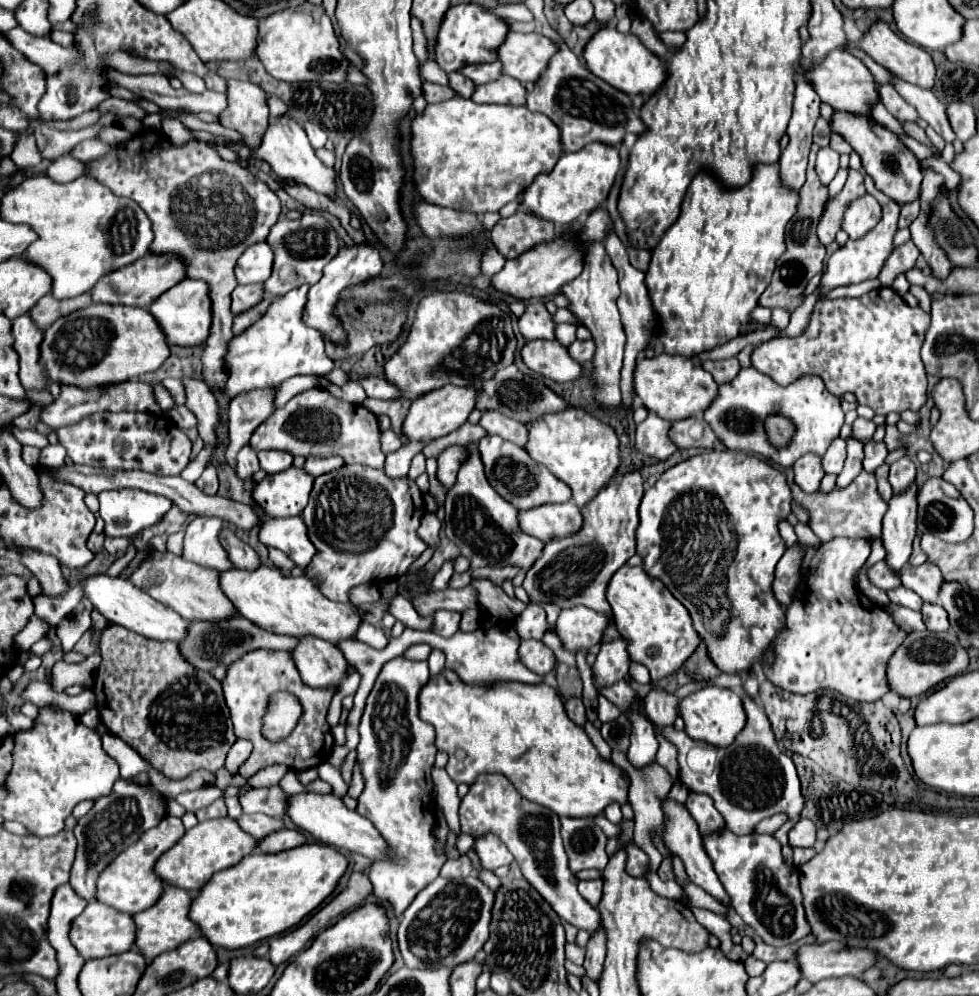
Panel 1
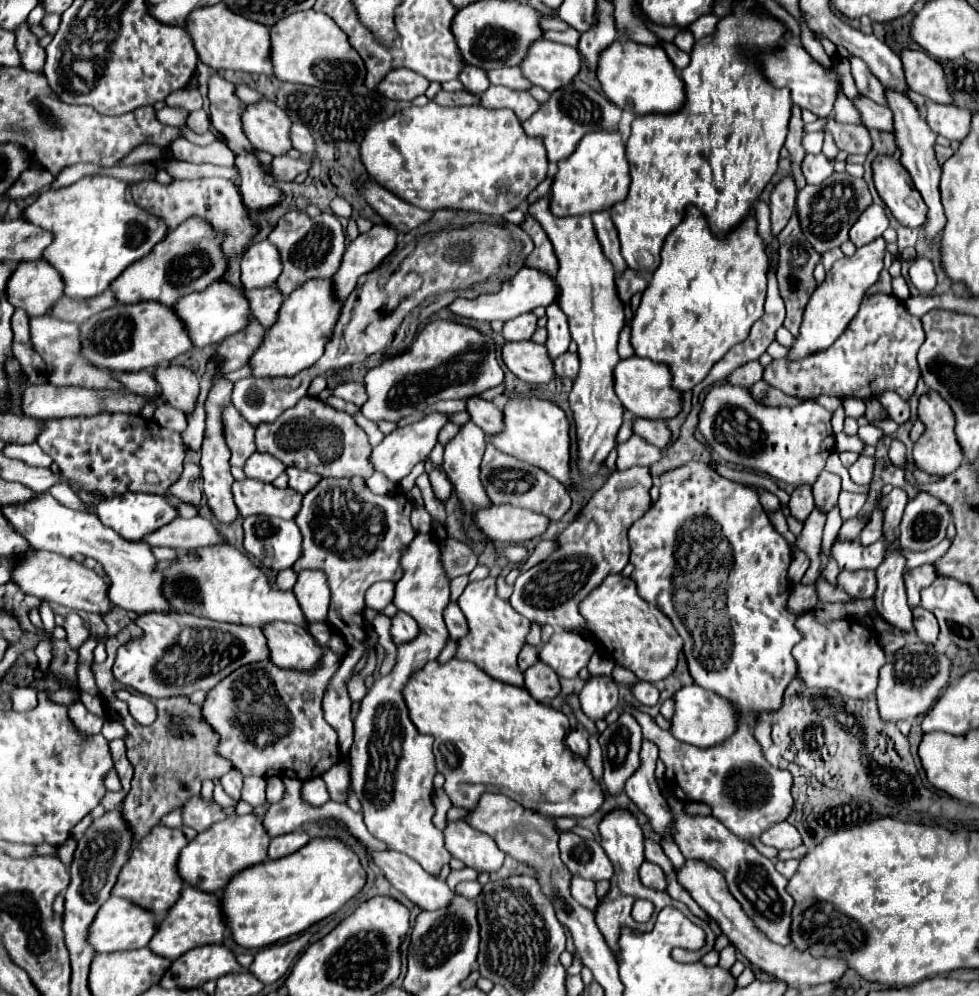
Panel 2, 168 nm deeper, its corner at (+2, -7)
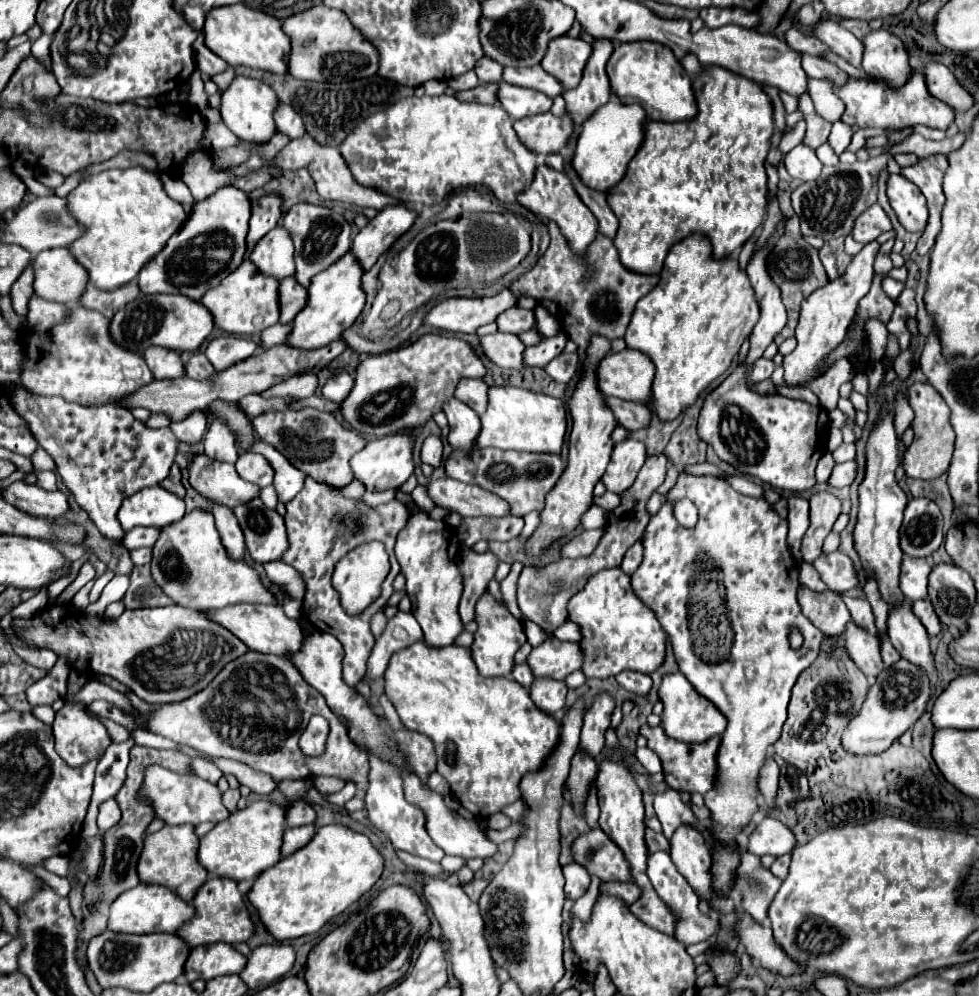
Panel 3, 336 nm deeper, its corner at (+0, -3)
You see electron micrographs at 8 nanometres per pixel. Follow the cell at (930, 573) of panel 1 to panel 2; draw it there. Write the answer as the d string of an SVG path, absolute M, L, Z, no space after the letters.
M923 564L919 568L913 568L913 570L907 570L905 572L905 588L907 588L907 602L911 608L919 606L921 602L921 590L925 586L931 586L931 582L937 578L937 572L933 568L933 564Z

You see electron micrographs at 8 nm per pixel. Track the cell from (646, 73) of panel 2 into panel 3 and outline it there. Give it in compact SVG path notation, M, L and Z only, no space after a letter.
M625 42L615 48L607 62L611 92L627 104L641 104L649 120L691 120L697 114L697 102L691 78L675 54L659 42Z

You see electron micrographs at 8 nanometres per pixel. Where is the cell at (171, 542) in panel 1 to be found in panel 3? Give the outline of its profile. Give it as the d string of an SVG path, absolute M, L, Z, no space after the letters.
M141 548L141 550L133 550L131 552L131 560L135 566L143 566L143 564L149 564L153 558L153 550L151 548Z

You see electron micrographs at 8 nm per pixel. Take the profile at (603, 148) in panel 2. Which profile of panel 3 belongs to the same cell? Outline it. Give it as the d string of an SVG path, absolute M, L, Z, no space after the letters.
M609 100L581 124L581 134L575 144L571 166L585 186L607 194L623 180L627 164L631 162L643 140L643 120L645 110L641 110L641 106Z

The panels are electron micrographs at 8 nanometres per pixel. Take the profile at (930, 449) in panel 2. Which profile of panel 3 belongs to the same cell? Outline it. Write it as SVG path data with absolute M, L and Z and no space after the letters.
M915 382L909 388L909 404L915 410L915 418L911 424L915 430L915 440L905 452L905 462L903 462L905 472L911 478L923 478L923 480L939 478L943 472L947 472L951 454L953 454L955 434L953 434L953 426L949 422L951 410L945 404L945 400L941 398L941 394L927 382Z

